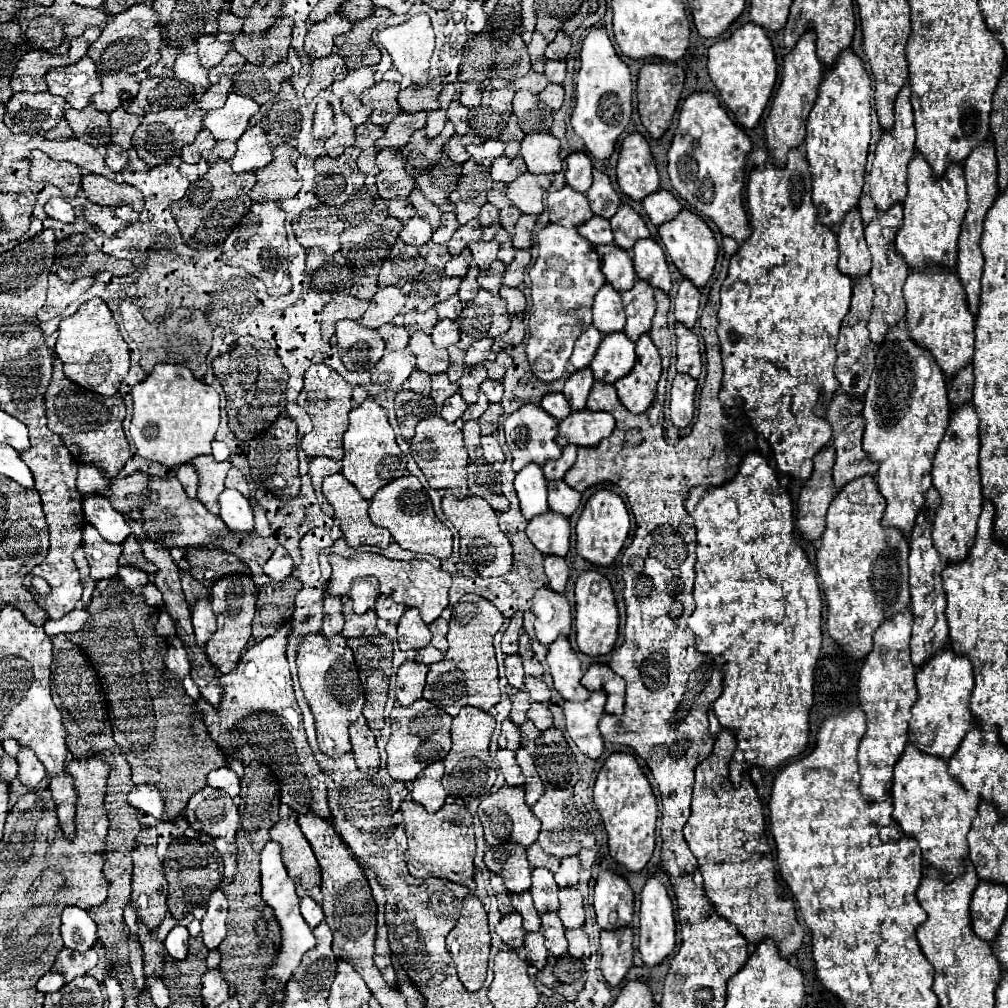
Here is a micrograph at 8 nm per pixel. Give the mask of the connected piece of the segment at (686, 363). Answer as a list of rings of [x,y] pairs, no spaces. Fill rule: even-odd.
[[[682,323],[676,325],[676,337],[678,337],[678,359],[676,369],[680,373],[688,373],[694,379],[698,379],[702,371],[702,359],[700,359],[700,341],[698,335],[692,329],[686,329]]]

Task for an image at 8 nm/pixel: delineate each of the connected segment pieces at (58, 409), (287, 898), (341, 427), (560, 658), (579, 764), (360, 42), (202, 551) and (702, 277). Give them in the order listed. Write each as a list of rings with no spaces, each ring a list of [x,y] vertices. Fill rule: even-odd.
[[[54,357],[54,371],[52,381],[46,391],[46,417],[48,429],[60,435],[62,443],[66,443],[68,451],[72,453],[76,463],[94,463],[106,471],[106,475],[116,477],[118,469],[130,457],[128,441],[122,431],[122,421],[126,417],[126,405],[122,397],[102,397],[78,387],[74,381],[66,379],[62,371],[62,361]]]
[[[268,841],[266,847],[262,849],[262,867],[260,867],[260,877],[262,877],[262,899],[266,901],[266,905],[270,905],[274,909],[274,915],[280,923],[280,929],[282,929],[282,945],[280,945],[280,953],[278,957],[274,959],[272,967],[268,969],[268,979],[266,979],[266,991],[270,995],[274,995],[278,991],[278,985],[280,983],[286,983],[290,979],[290,975],[294,973],[294,969],[298,967],[302,955],[314,947],[314,935],[312,935],[312,929],[304,923],[302,915],[300,915],[300,901],[298,901],[298,895],[294,891],[294,883],[292,879],[288,877],[286,873],[286,867],[282,863],[282,857],[280,857],[282,849],[278,847],[278,843],[274,841]]]
[[[316,363],[306,369],[304,375],[304,389],[298,395],[298,405],[310,413],[314,429],[302,437],[302,449],[308,457],[330,457],[330,459],[342,459],[342,433],[348,427],[348,413],[352,409],[352,387],[330,367]]]
[[[560,635],[554,643],[550,643],[546,661],[550,665],[554,687],[564,699],[584,701],[590,695],[590,691],[580,683],[582,667],[574,649],[570,647],[568,637]]]
[[[550,727],[546,733],[540,735],[540,739],[536,741],[536,755],[534,755],[534,763],[538,767],[538,775],[544,781],[544,795],[538,799],[538,803],[532,807],[532,813],[542,821],[542,829],[540,829],[540,837],[538,843],[540,847],[548,853],[554,855],[558,859],[570,857],[570,855],[578,855],[580,849],[584,847],[594,847],[596,845],[596,825],[592,821],[594,817],[594,803],[592,803],[592,785],[594,779],[604,763],[604,757],[600,759],[590,759],[588,755],[582,755],[574,745],[570,745],[562,731],[556,727]]]
[[[376,9],[374,15],[354,23],[350,33],[346,33],[338,39],[338,47],[342,47],[342,51],[346,51],[346,47],[352,47],[354,51],[366,53],[366,55],[342,55],[342,63],[346,63],[348,71],[356,69],[360,65],[376,65],[380,61],[380,51],[372,43],[372,33],[378,25],[386,23],[388,15],[390,15],[388,9]]]
[[[192,547],[186,553],[188,571],[194,579],[204,583],[206,587],[212,587],[214,581],[218,581],[224,575],[230,573],[250,573],[250,569],[232,553],[224,549],[208,549],[208,547]]]
[[[682,209],[674,221],[670,223],[662,223],[662,227],[658,227],[658,233],[660,233],[660,239],[670,255],[670,259],[674,261],[674,265],[678,267],[678,271],[696,283],[696,287],[704,287],[714,271],[714,265],[716,265],[716,257],[718,257],[718,243],[714,239],[714,233],[712,229],[692,211],[688,209]]]

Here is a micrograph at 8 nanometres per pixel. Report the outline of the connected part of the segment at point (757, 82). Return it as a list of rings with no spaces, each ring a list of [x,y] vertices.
[[[750,21],[738,27],[726,41],[714,43],[708,49],[708,73],[718,87],[722,101],[734,113],[736,121],[742,127],[752,129],[768,105],[776,83],[776,59],[766,31]]]

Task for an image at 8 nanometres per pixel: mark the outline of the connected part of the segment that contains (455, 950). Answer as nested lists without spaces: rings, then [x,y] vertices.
[[[468,895],[464,899],[460,919],[446,937],[446,947],[452,955],[452,961],[456,965],[456,971],[458,971],[462,985],[468,991],[478,991],[484,985],[484,979],[486,979],[486,965],[488,965],[488,951],[490,951],[490,931],[488,931],[488,915],[486,915],[482,903],[474,895]]]

